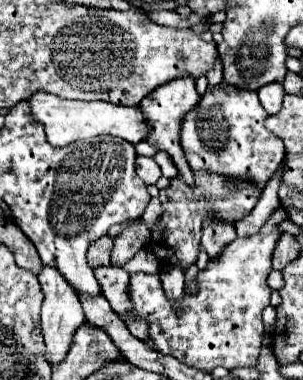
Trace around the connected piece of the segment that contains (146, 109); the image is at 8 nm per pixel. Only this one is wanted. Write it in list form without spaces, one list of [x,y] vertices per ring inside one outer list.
[[[179,78],[179,80],[171,80],[169,84],[159,86],[155,92],[151,92],[151,96],[147,96],[139,104],[139,110],[145,116],[145,122],[147,122],[147,128],[149,128],[147,142],[171,156],[171,160],[175,162],[175,166],[179,170],[179,176],[183,176],[187,186],[193,186],[195,178],[193,178],[191,166],[187,164],[187,160],[183,156],[183,148],[179,144],[179,128],[183,124],[183,116],[187,116],[187,112],[195,110],[197,102],[199,102],[199,94],[195,90],[195,80],[193,78]]]

